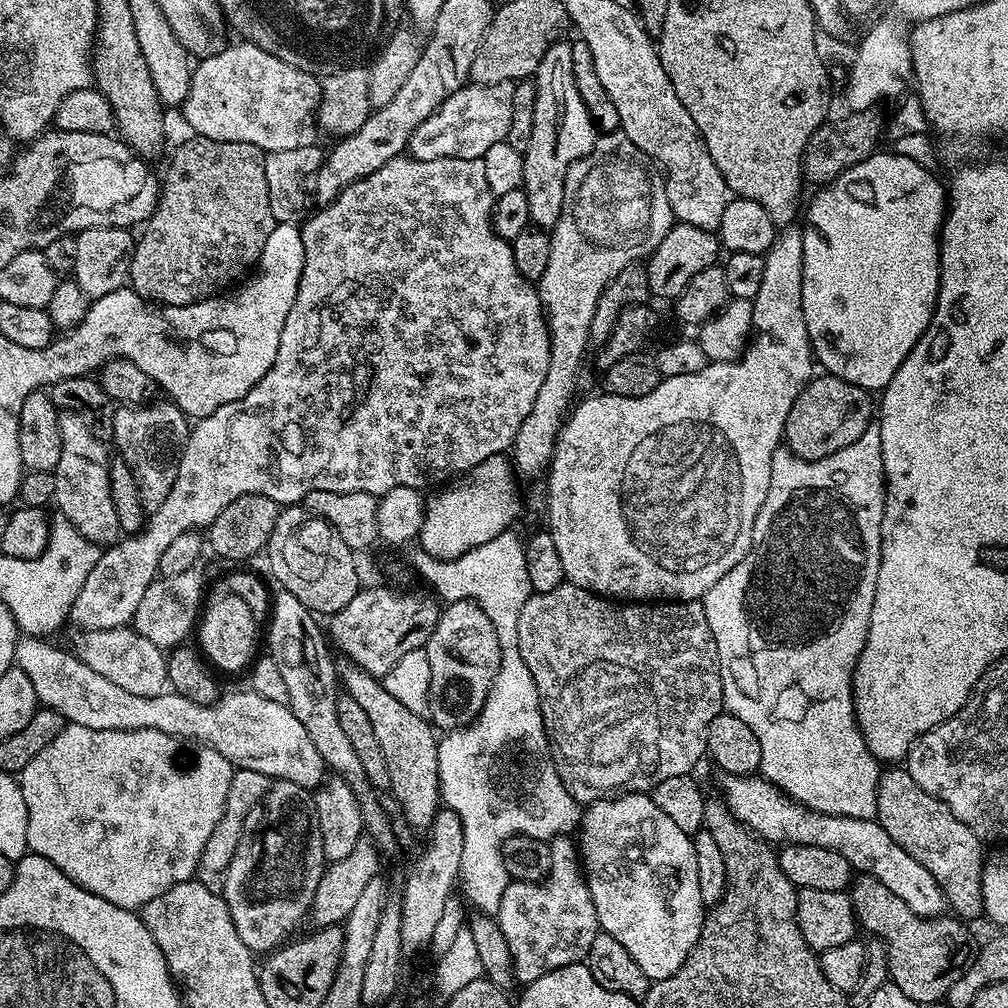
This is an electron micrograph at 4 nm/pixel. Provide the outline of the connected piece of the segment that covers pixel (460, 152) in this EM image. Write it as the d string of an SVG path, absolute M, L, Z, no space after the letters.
M513 81L481 84L467 89L468 96L457 94L444 102L414 130L407 151L415 160L434 158L482 158L490 146L508 139L510 110L514 108Z

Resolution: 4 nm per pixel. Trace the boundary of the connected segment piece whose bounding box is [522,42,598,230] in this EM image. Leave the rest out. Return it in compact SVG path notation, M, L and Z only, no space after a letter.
M568 42L551 44L542 58L534 77L534 130L524 152L524 192L529 198L529 218L537 228L551 230L562 210L566 170L594 146L598 129L574 86L572 45Z

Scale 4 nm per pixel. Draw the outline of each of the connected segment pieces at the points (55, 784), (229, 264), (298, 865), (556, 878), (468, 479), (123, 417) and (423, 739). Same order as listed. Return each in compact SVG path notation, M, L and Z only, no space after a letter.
M68 724L62 734L58 734L58 738L54 738L54 742L50 742L50 746L43 748L39 754L34 754L33 760L18 774L22 796L26 800L26 813L29 815L26 829L28 852L46 858L54 866L58 866L58 870L62 870L62 874L66 874L66 878L73 880L79 888L106 898L106 902L114 902L114 906L143 909L146 902L195 877L202 846L206 846L206 838L214 834L214 826L218 826L224 813L233 771L234 765L222 758L222 754L218 754L218 750L210 745L181 740L178 736L162 734L162 730L92 730L90 726Z
M195 134L189 135L189 137L189 140L184 140L177 146L176 153L173 154L172 161L169 162L164 176L162 172L160 201L156 204L152 217L144 221L142 225L144 233L138 236L135 241L132 250L132 261L128 267L127 283L132 291L161 306L197 304L198 301L207 300L208 297L223 293L229 286L235 285L245 275L243 272L251 264L253 267L259 261L262 246L266 246L266 238L270 238L270 230L274 230L277 223L274 214L270 214L270 190L266 190L266 166L264 165L266 154L261 148L250 146L250 142L218 142L214 138L206 138Z
M276 780L265 791L264 798L260 801L259 805L252 808L248 817L244 820L242 838L238 842L238 850L234 850L234 858L230 858L230 870L226 870L226 882L224 883L222 893L226 906L230 910L230 918L234 922L234 930L238 930L238 938L242 938L242 942L246 942L246 946L251 952L254 954L267 954L281 947L293 935L291 932L303 920L306 920L306 917L309 915L312 903L314 902L314 894L318 890L318 882L322 878L325 867L326 861L324 859L324 851L322 850L322 830L318 826L316 801L313 793L309 789L298 786L289 780Z
M562 835L551 841L552 865L543 880L512 880L498 901L500 929L512 955L512 974L524 986L550 970L587 961L590 946L600 933L577 845L568 839Z
M501 454L478 462L468 472L453 479L447 485L449 492L440 492L437 496L427 497L424 506L424 521L420 527L418 544L423 551L435 556L437 560L453 560L454 558L474 550L474 546L482 546L482 542L490 542L490 538L498 538L498 534L509 531L513 527L512 519L522 512L522 496L516 493L518 473L509 457Z
M160 398L157 404L145 402L139 406L120 406L113 411L114 430L112 440L118 451L119 459L130 466L134 482L138 482L138 498L145 510L154 510L166 502L170 486L178 474L178 462L188 441L190 431L189 417L178 405Z
M344 658L338 664L338 680L343 691L358 706L362 706L374 726L378 746L386 758L388 788L394 799L400 803L404 820L412 828L431 829L432 821L442 807L440 799L440 779L438 778L438 732L421 713L402 706L390 690L377 677L362 670L351 660Z

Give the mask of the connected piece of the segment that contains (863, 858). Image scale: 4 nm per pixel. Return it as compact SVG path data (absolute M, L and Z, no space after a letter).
M759 774L750 776L725 775L720 788L724 791L722 803L728 807L730 814L738 818L757 836L776 846L785 844L802 844L806 846L822 846L841 852L848 859L857 873L873 876L886 886L886 890L894 890L906 906L919 916L939 918L945 915L946 901L944 891L934 882L934 874L922 866L922 862L914 862L890 834L875 819L855 820L849 816L835 816L815 812L796 800L784 795L776 785Z

